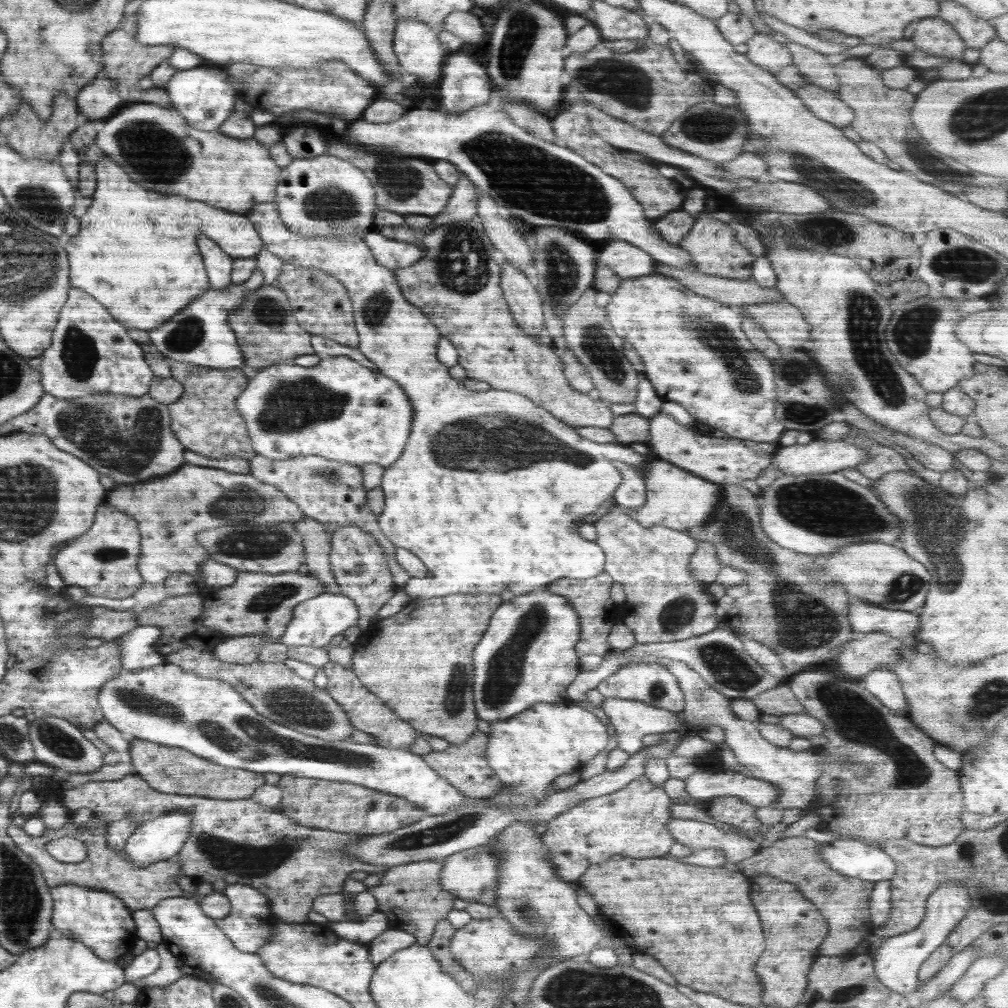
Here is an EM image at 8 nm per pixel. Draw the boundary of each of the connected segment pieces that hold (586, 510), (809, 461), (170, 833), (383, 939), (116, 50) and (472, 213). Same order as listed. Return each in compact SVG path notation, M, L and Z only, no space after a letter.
M274 201L254 206L252 210L246 213L246 217L256 227L258 235L264 241L264 248L278 256L283 263L301 268L322 270L329 276L336 278L344 286L353 307L353 320L359 335L358 350L377 366L379 374L392 378L392 380L395 380L402 386L404 395L408 398L414 411L414 418L412 418L412 423L410 423L410 437L406 441L406 447L404 447L404 451L402 451L402 455L398 457L398 460L384 469L381 485L379 486L385 494L385 506L380 515L378 515L380 530L392 544L396 545L396 548L400 547L416 554L425 563L429 572L429 575L424 579L411 577L405 585L401 586L400 591L403 591L411 600L424 600L427 597L446 596L458 592L470 592L470 594L486 592L500 595L504 589L509 589L515 595L519 595L528 593L540 585L546 586L560 579L587 579L604 572L606 555L600 545L595 542L588 542L588 540L584 540L584 538L579 536L579 527L582 525L580 524L580 517L584 519L586 515L594 513L606 499L614 496L614 491L616 491L619 484L622 484L622 473L618 471L614 462L628 464L636 474L643 476L646 464L652 458L657 458L653 449L650 448L650 444L648 444L650 438L645 442L649 447L649 451L645 451L644 454L634 451L629 445L614 442L592 442L592 440L586 440L586 438L578 436L576 427L562 422L553 414L550 414L550 412L543 410L540 406L536 406L534 402L531 402L522 394L492 388L486 392L468 390L462 380L459 381L450 377L448 367L438 360L436 356L437 344L442 337L439 335L436 326L430 324L429 318L426 318L420 309L415 308L402 297L394 272L376 263L372 251L370 251L360 234L356 234L356 236L354 234L348 236L344 234L330 237L306 237L306 235L296 233L284 225L284 221L278 215L278 207Z
M814 438L814 440L804 445L779 446L778 451L771 457L771 464L776 466L778 476L828 474L845 468L854 468L854 465L864 463L868 457L870 457L868 456L868 450L862 450L861 446L848 444L844 439L833 441Z
M183 810L167 812L134 829L123 850L137 866L168 860L182 850L190 835L190 822L189 815Z
M388 928L370 942L369 955L374 965L378 965L386 960L396 951L407 948L416 943L416 937L398 928Z
M130 14L122 20L122 26L118 26L118 30L113 30L114 34L109 34L108 38L105 38L106 42L103 43L106 44L106 54L103 54L102 60L106 60L106 62L103 62L102 72L116 84L124 82L126 86L134 86L142 78L149 76L156 66L167 62L174 50L172 46L142 46L142 44L138 44L137 26L138 16Z
M463 172L460 174L460 180L453 185L454 193L451 194L450 200L446 203L444 210L433 216L430 228L440 226L446 223L467 221L477 219L476 206L478 204L477 186Z

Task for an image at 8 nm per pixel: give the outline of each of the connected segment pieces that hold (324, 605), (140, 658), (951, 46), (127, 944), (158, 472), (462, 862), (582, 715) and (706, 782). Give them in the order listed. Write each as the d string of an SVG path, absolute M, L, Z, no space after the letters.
M341 592L318 594L294 608L292 618L286 626L286 632L280 639L280 643L288 647L310 645L324 648L336 635L342 634L350 626L357 626L358 618L360 615L358 615L356 603L345 594Z
M140 626L116 638L122 646L122 662L126 670L140 670L164 662L164 657L152 649L162 635L160 626Z
M940 17L920 18L916 30L914 30L911 40L918 51L922 50L923 53L932 54L942 58L952 58L952 62L964 62L964 50L966 46L961 36L954 30L954 27Z
M73 885L52 887L48 891L53 904L51 921L60 936L85 943L106 961L115 962L124 954L131 952L132 946L138 939L137 926L133 912L117 895Z
M45 394L36 407L10 420L16 432L48 436L62 450L90 462L90 466L98 468L102 476L112 478L116 485L138 485L141 482L172 474L184 464L185 449L172 433L170 422L168 405L153 400L148 394L141 398L122 394L98 394L74 401L62 401Z
M484 845L480 848L466 849L446 857L442 861L439 877L440 887L453 894L455 898L462 898L467 903L482 902L494 906L494 891L496 891L498 877L498 858L496 852L490 851Z
M574 702L537 703L491 726L485 758L504 789L484 800L490 800L498 811L522 811L544 801L556 778L580 772L597 755L605 753L610 738L600 718Z
M697 769L686 781L686 792L694 801L707 801L716 796L736 796L737 800L748 804L773 807L780 797L780 790L766 782L744 777L741 773L706 772Z

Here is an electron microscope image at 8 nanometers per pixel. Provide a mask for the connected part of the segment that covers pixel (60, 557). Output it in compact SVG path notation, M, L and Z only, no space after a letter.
M103 502L97 509L92 528L60 549L54 556L54 563L68 587L80 586L81 590L94 596L128 598L144 582L139 570L141 540L142 534L137 520Z

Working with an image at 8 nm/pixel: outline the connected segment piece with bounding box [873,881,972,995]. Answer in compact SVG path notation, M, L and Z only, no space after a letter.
M945 883L936 888L926 899L925 917L921 923L904 935L892 936L882 940L882 946L873 955L873 969L886 988L906 995L912 992L918 985L918 970L922 963L946 941L956 925L964 918L966 911L970 909L970 894L959 886L959 883Z

